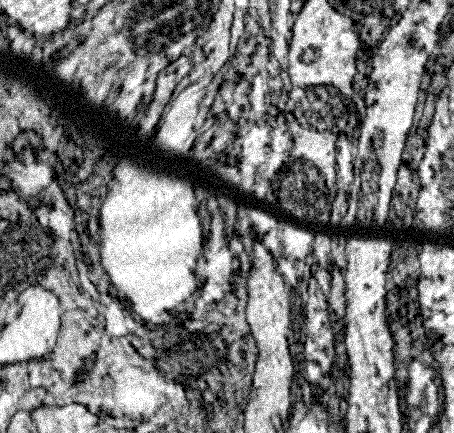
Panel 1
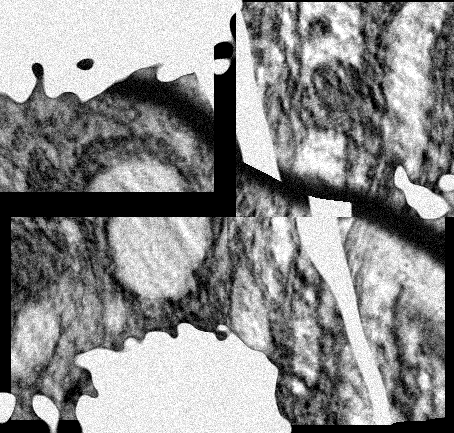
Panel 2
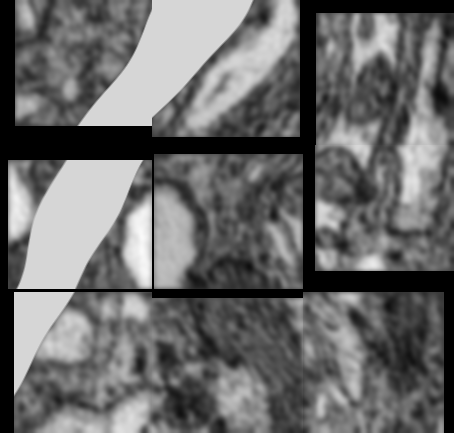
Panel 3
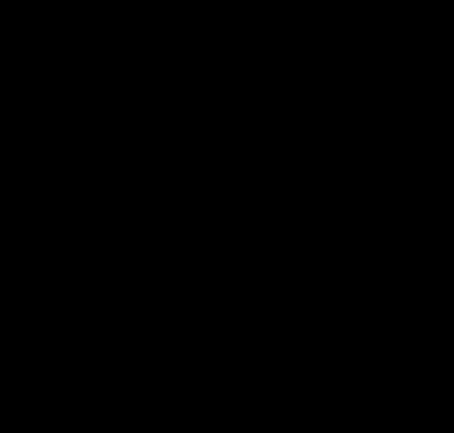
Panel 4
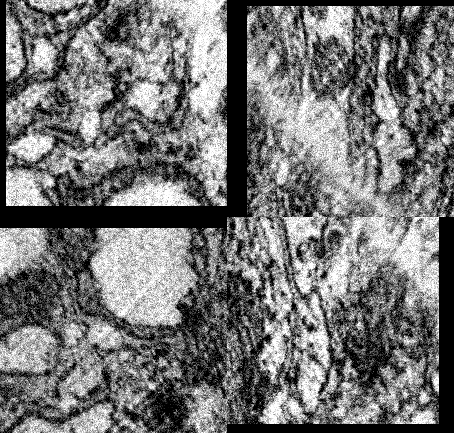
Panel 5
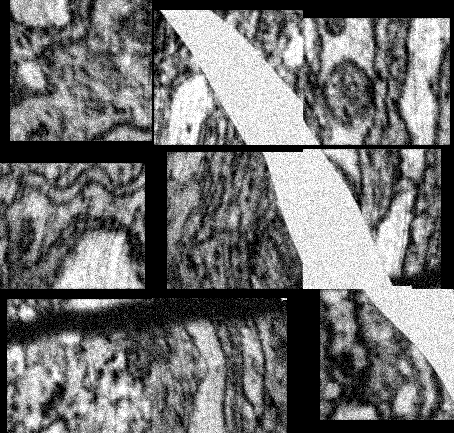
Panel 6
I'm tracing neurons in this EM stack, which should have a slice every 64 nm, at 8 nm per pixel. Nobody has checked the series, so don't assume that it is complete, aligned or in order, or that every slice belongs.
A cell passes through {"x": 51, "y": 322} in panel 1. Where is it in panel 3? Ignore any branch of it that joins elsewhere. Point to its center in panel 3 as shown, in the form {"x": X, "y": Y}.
{"x": 67, "y": 334}

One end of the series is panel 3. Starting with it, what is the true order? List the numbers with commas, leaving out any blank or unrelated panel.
3, 5, 6, 2, 1

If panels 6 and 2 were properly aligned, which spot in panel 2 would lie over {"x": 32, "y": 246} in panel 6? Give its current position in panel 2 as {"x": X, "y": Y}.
{"x": 52, "y": 169}

